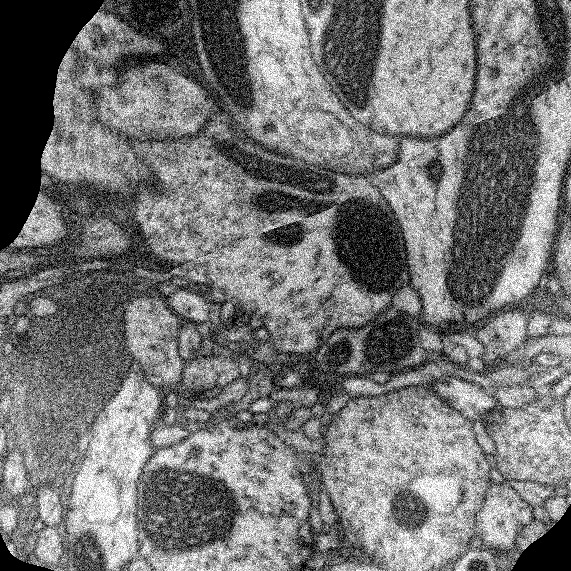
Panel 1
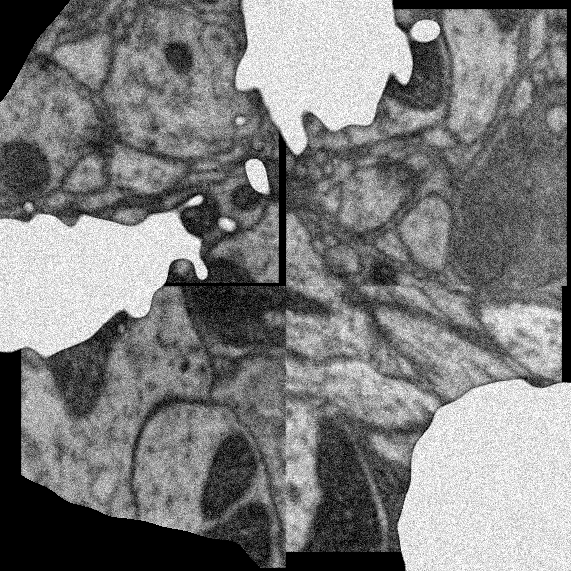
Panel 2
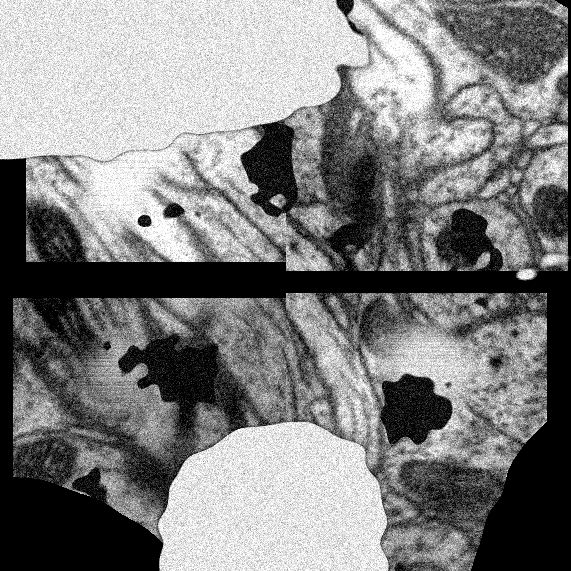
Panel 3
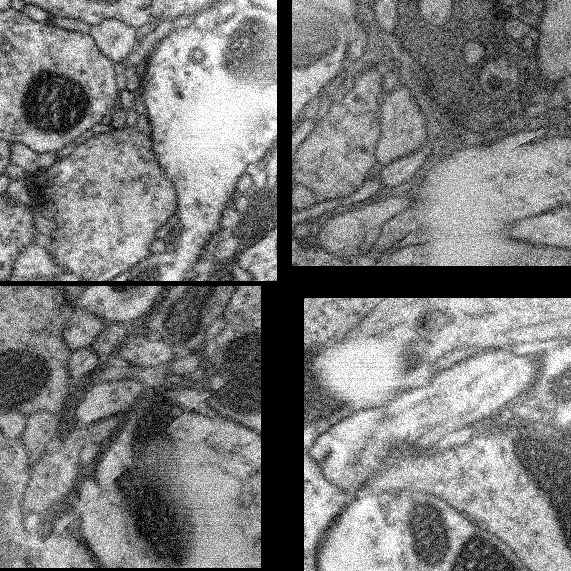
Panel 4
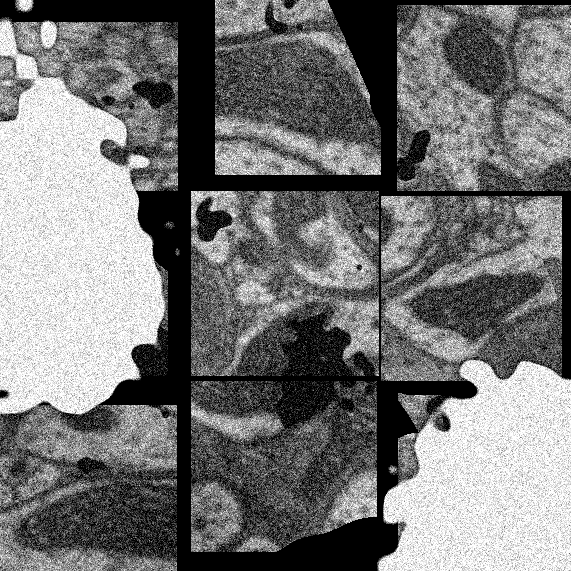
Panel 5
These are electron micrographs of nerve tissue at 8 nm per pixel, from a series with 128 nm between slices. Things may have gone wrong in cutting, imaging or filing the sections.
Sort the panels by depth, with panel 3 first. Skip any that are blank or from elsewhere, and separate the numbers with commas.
3, 4, 2, 1, 5

